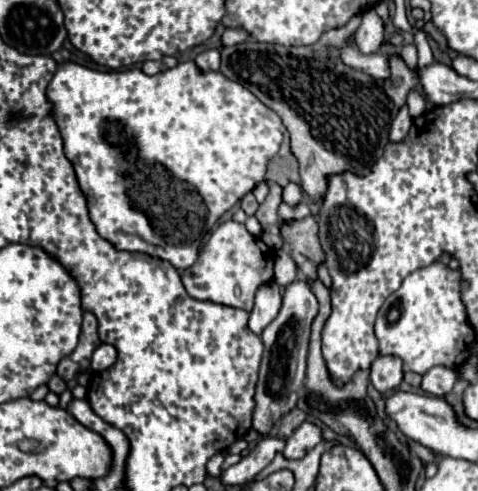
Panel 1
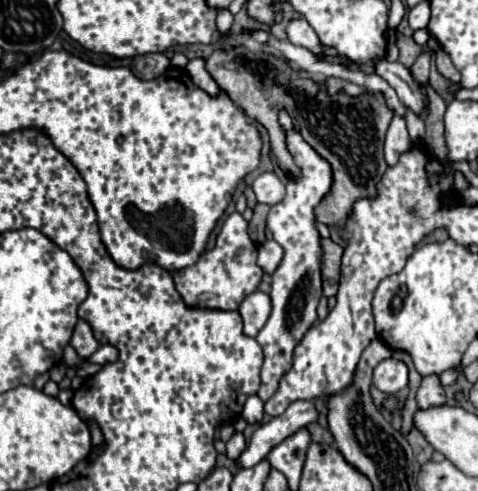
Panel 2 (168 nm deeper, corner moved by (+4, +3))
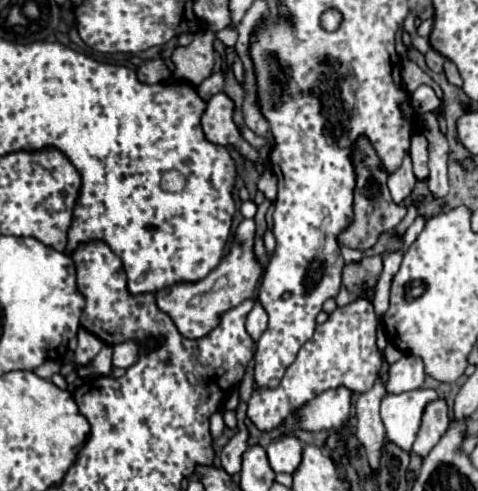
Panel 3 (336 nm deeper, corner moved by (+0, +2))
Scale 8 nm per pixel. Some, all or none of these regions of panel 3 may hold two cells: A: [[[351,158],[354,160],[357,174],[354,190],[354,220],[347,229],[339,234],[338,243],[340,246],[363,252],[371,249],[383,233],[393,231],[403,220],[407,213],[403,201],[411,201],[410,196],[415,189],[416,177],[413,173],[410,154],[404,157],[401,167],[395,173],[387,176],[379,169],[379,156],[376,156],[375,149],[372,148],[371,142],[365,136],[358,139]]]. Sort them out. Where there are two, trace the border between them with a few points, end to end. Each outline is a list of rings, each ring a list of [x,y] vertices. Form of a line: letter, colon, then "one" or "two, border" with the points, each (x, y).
A: two, border (388, 176), (386, 186), (390, 197), (396, 203), (402, 205)

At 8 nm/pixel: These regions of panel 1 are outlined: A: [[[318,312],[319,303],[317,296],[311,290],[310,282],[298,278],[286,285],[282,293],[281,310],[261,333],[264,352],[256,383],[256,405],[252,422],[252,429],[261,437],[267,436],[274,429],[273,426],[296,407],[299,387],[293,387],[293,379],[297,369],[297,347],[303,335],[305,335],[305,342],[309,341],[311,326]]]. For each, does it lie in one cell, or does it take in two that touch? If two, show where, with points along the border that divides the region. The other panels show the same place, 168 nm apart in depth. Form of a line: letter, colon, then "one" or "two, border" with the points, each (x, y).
A: one

